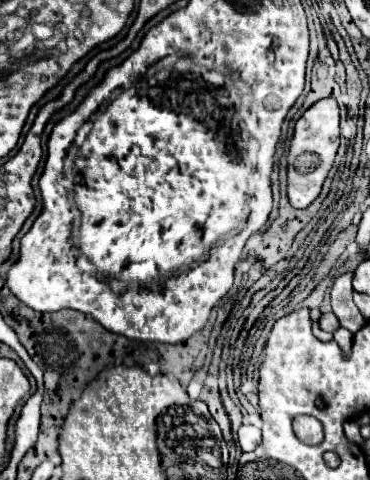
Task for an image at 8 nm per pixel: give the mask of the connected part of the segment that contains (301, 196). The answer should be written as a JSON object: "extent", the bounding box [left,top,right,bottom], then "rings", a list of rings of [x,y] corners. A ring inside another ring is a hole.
{"extent":[287,97,339,209],"rings":[[[327,97],[309,107],[303,117],[295,123],[295,133],[291,139],[289,155],[287,155],[287,197],[295,209],[309,207],[333,165],[333,159],[339,149],[339,107],[337,101]]]}

